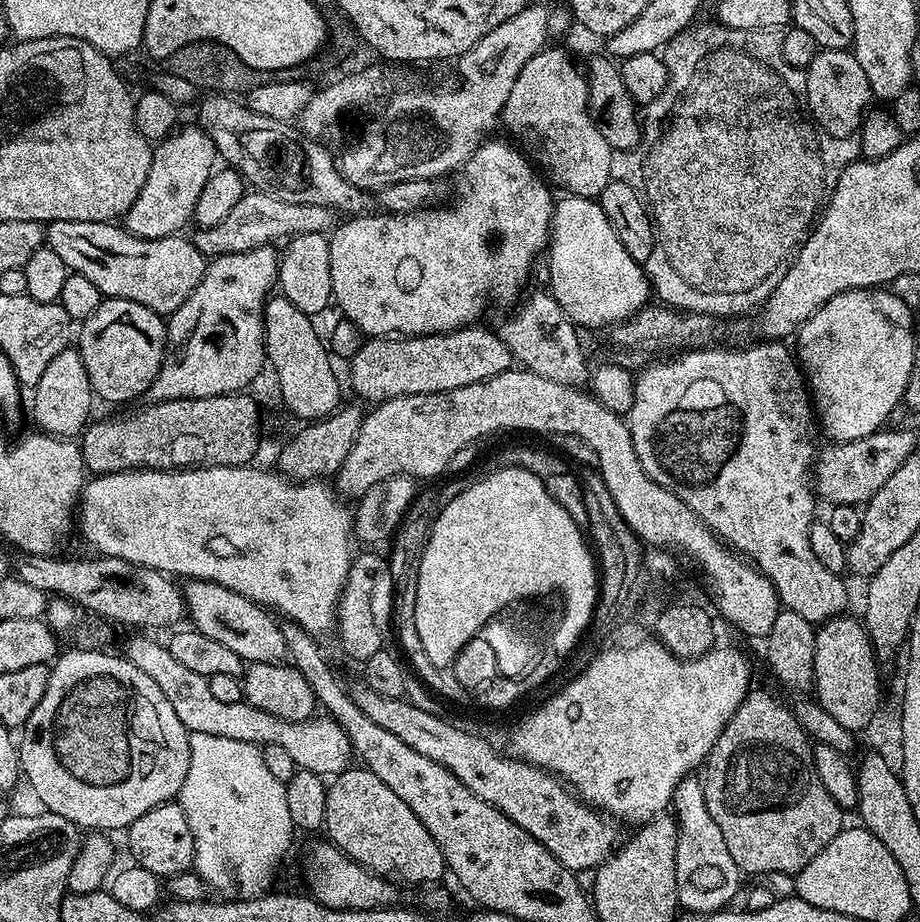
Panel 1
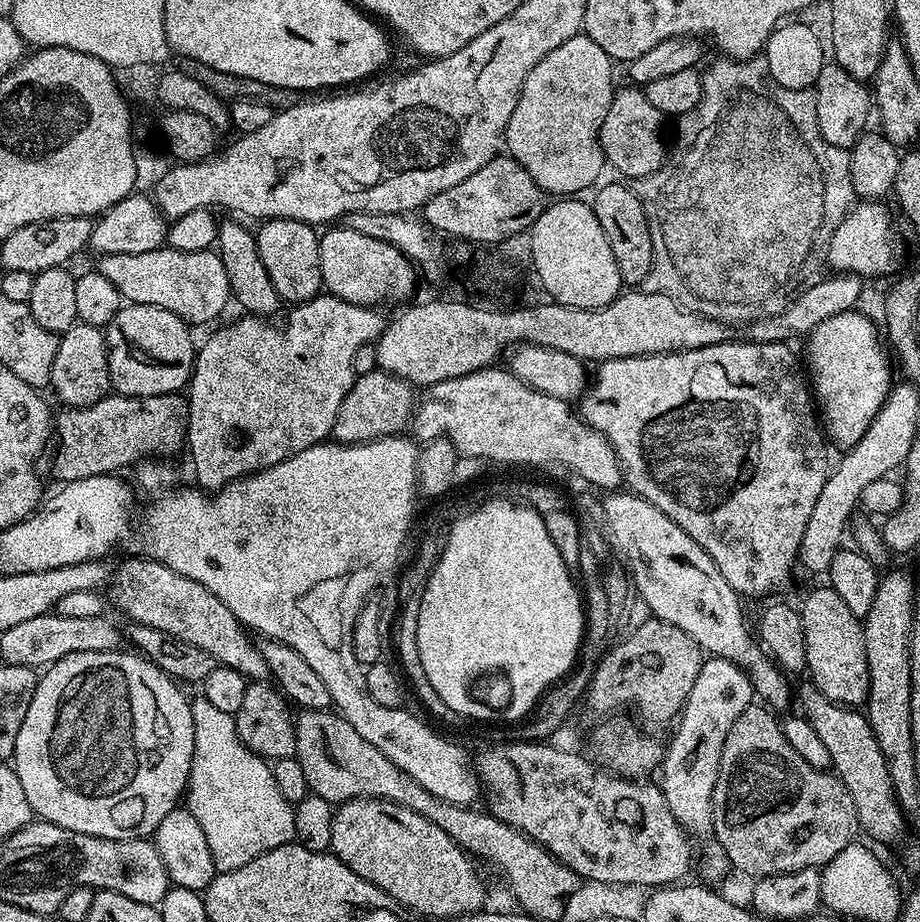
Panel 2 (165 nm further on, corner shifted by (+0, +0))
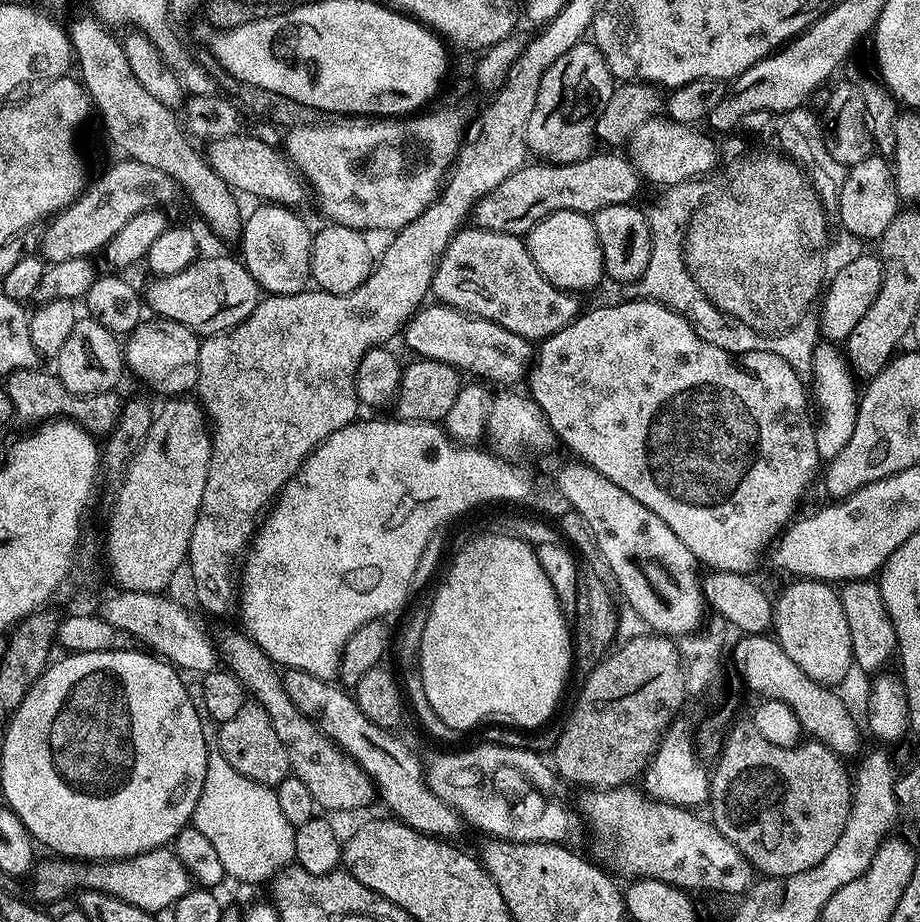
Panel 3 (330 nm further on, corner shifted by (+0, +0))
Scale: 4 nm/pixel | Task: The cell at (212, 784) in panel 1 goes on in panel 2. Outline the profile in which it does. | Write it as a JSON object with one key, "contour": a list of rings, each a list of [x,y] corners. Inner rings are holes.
{"contour":[[[203,694],[197,695],[191,705],[194,758],[188,775],[186,807],[194,814],[198,826],[208,833],[217,872],[238,870],[238,866],[246,866],[258,854],[293,843],[296,840],[294,808],[275,782],[273,765],[240,741],[235,716],[210,706]]]}

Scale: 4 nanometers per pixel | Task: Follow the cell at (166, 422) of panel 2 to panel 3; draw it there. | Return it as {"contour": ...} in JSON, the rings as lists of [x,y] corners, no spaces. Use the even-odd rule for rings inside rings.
{"contour":[[[43,367],[20,368],[17,372],[8,373],[3,381],[2,391],[8,396],[8,403],[11,411],[20,420],[36,420],[32,422],[47,422],[57,418],[66,420],[74,420],[80,427],[93,434],[107,434],[112,431],[112,427],[116,425],[116,419],[120,417],[121,397],[116,397],[115,391],[99,392],[97,396],[79,396],[70,390],[66,390],[66,386],[62,386],[62,382],[57,378],[55,371],[48,370],[43,372]]]}

